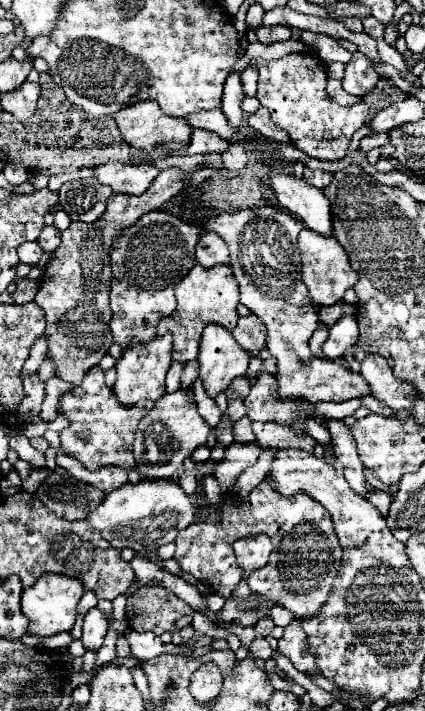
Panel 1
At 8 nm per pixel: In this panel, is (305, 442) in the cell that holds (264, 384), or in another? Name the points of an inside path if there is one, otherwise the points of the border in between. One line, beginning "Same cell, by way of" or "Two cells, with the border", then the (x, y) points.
Two cells, with the border (253, 421), (276, 421), (278, 424), (292, 427), (296, 433), (300, 433), (301, 435), (306, 434)

